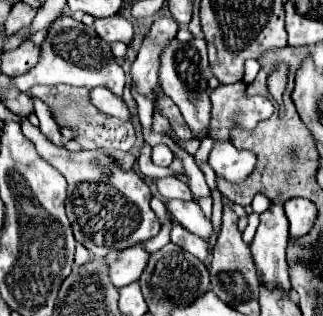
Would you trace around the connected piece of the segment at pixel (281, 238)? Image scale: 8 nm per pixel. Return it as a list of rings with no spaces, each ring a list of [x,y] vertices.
[[[270,204],[270,208],[260,214],[260,226],[250,244],[254,264],[262,282],[268,288],[290,288],[288,264],[288,218],[284,214],[284,204]]]

